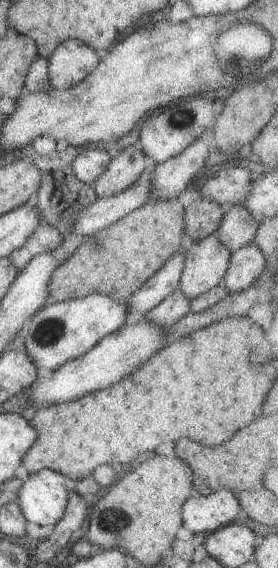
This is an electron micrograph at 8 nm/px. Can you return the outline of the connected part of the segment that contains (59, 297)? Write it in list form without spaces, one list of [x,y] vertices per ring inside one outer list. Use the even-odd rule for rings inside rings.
[[[176,197],[148,201],[107,227],[84,236],[74,252],[51,272],[45,305],[94,293],[125,300],[180,250],[183,216],[184,207]]]

